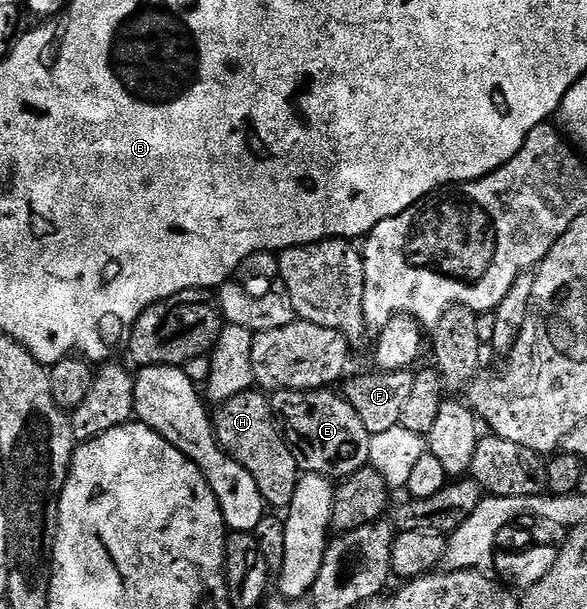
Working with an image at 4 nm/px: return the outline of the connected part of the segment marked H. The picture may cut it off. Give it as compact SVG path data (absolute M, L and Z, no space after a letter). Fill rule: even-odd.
M251 390L236 394L236 398L228 398L217 405L218 413L213 413L214 433L219 446L226 451L232 459L240 462L244 470L252 478L256 478L256 490L264 498L264 502L271 509L285 510L292 502L292 494L296 494L296 486L300 479L300 469L292 450L282 436L282 430L274 420L270 409L270 396L262 390Z

